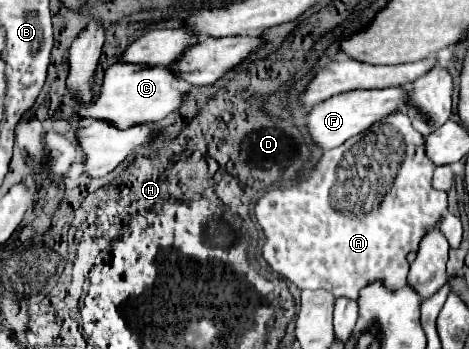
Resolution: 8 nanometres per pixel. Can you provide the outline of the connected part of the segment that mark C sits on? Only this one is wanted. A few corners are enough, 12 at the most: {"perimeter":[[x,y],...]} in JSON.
{"perimeter":[[116,63],[80,117],[158,123],[193,87],[170,67]]}

